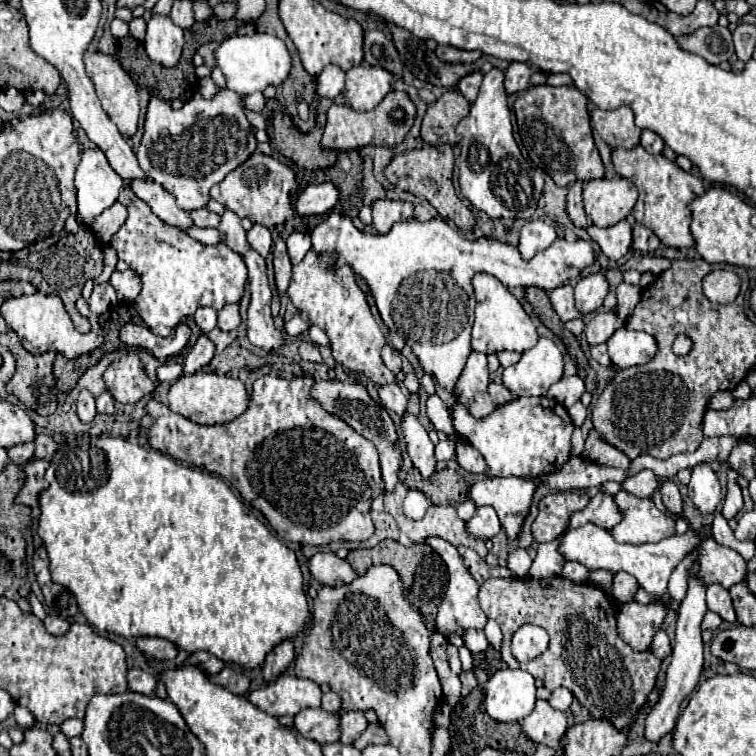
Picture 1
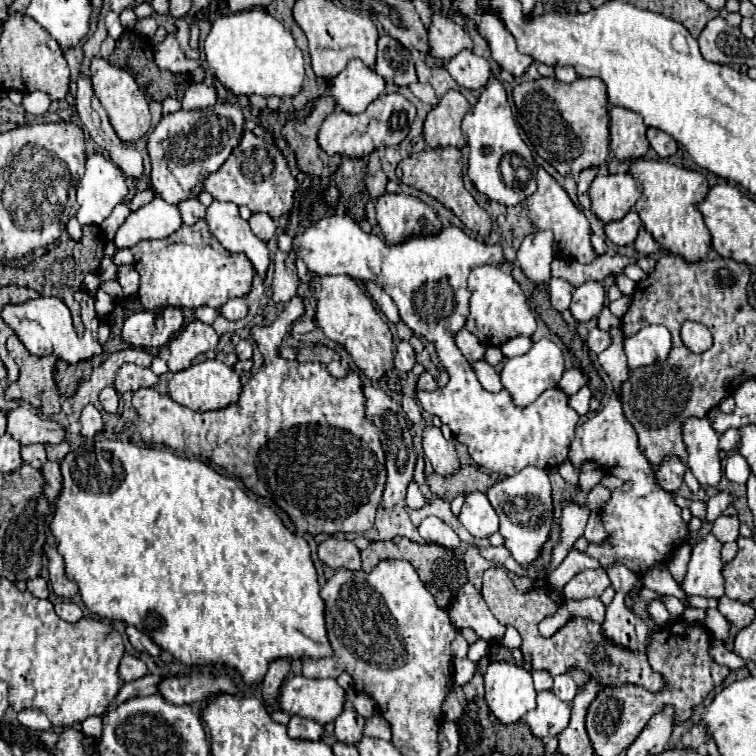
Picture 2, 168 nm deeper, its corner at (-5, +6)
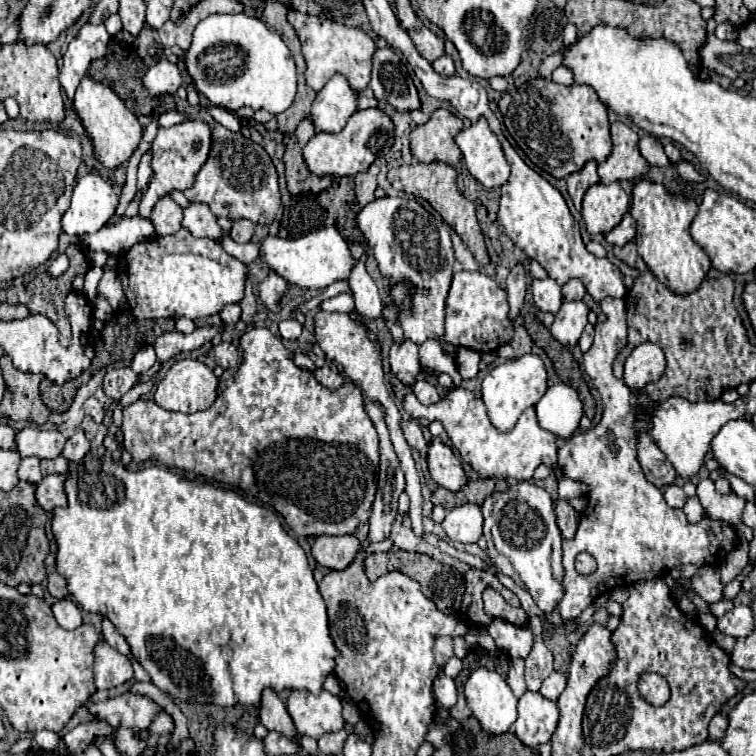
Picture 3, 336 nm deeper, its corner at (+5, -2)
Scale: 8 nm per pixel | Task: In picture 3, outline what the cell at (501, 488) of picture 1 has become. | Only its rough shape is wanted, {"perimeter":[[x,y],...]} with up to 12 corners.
{"perimeter":[[530,482],[482,504],[488,558],[544,614],[564,596],[550,494]]}

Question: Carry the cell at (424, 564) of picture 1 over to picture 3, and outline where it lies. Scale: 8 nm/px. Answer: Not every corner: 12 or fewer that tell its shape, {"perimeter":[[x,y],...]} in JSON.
{"perimeter":[[418,552],[368,554],[374,582],[394,570],[414,578],[444,614],[458,614],[464,576]]}

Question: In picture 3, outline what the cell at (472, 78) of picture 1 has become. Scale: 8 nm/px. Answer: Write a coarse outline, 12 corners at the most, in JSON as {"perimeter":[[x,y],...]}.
{"perimeter":[[450,56],[432,62],[440,76],[454,74],[454,62]]}

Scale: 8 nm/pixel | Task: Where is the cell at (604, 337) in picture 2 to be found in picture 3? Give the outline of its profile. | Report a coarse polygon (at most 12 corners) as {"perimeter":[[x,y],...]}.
{"perimeter":[[586,324],[578,342],[582,352],[588,352],[594,340],[594,326]]}

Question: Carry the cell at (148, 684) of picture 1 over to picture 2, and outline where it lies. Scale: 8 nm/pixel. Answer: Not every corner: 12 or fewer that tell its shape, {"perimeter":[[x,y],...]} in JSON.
{"perimeter":[[126,654],[120,662],[124,682],[144,678],[148,668],[142,660]]}

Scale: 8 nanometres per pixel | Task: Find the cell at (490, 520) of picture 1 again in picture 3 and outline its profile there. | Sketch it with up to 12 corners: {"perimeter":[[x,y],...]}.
{"perimeter":[[462,504],[446,514],[450,540],[468,544],[482,536],[480,506]]}

